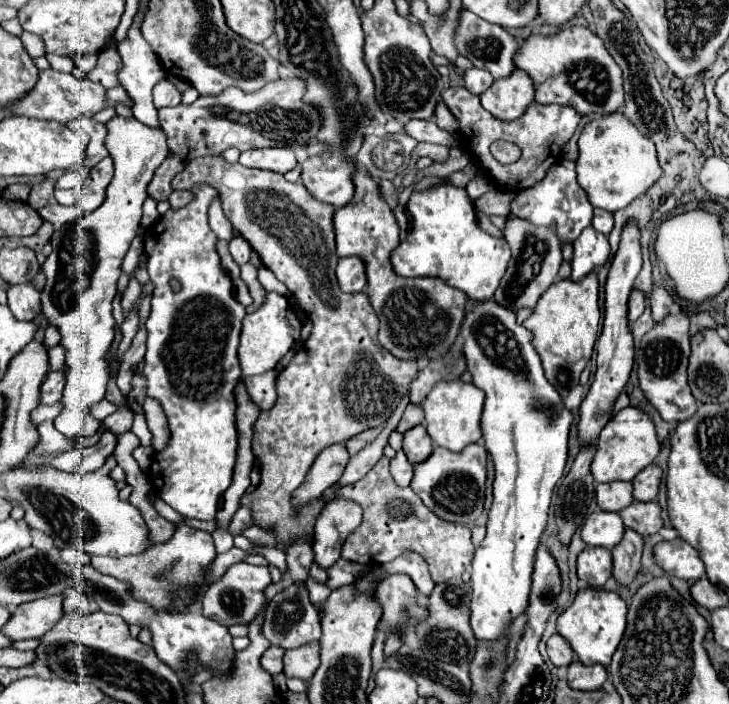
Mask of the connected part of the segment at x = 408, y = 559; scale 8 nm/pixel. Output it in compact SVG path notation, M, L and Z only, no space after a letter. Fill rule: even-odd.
M405 551L403 555L399 555L397 559L393 559L391 563L387 565L381 565L389 575L393 573L405 573L413 579L415 587L423 593L423 595L429 595L435 587L431 575L429 575L429 569L427 569L427 563L423 557L419 557L415 551Z

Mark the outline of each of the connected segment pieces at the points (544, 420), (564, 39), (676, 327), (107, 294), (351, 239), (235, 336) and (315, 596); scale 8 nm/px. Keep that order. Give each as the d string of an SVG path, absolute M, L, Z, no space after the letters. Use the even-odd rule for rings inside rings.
M493 299L479 301L467 315L461 325L463 335L463 355L467 359L467 371L473 377L473 385L485 391L483 407L483 439L485 447L495 463L495 481L493 481L493 505L487 521L487 537L477 549L471 567L471 629L477 639L497 639L509 633L509 627L515 617L527 609L531 573L535 561L535 549L539 537L547 525L547 513L551 505L551 495L557 481L563 477L567 461L567 441L573 415L565 409L563 399L555 387L545 379L541 359L533 347L533 335L523 325L517 323L515 313L507 307L495 303Z
M571 25L553 37L531 35L515 55L515 65L533 79L537 103L567 105L579 115L611 115L623 109L623 77L619 65L589 27Z
M679 311L667 315L663 323L655 323L647 335L641 339L641 347L637 351L637 375L639 387L645 399L665 415L677 415L677 419L689 419L697 411L697 401L687 385L687 357L689 357L689 317Z
M115 115L113 119L107 121L107 129L109 129L109 135L107 135L105 145L115 161L115 177L107 187L107 199L93 213L89 213L73 223L67 223L63 229L55 231L51 237L53 251L43 263L43 271L47 275L47 283L41 291L43 315L49 325L59 329L61 345L65 347L65 386L61 399L63 411L55 417L55 429L61 431L63 435L67 435L69 439L89 437L101 427L101 421L97 421L91 415L91 407L105 399L105 389L107 389L107 381L109 381L109 367L105 361L105 353L113 341L113 327L115 327L115 319L111 315L111 301L117 293L121 261L139 231L141 205L147 199L147 185L151 183L155 169L163 163L163 159L169 153L163 129L147 127L147 125L139 123L135 117Z
M365 171L355 173L355 197L349 205L335 211L337 257L359 257L367 273L367 297L375 309L381 327L379 343L393 351L397 359L441 359L459 333L465 315L467 295L431 277L401 277L391 267L391 251L399 245L399 225L391 207L379 195L379 185Z
M201 183L193 187L195 199L183 209L169 209L157 223L145 229L143 243L147 255L147 269L155 291L151 297L151 315L147 319L147 353L141 375L147 381L147 397L161 403L169 415L171 441L169 447L157 453L149 469L149 481L159 497L185 517L211 521L219 509L223 493L233 481L233 467L237 457L237 427L235 427L235 385L241 381L241 367L237 359L237 345L241 335L241 321L247 315L245 307L233 295L231 277L223 271L215 243L217 235L207 223L207 207L217 195L213 187ZM169 279L179 279L181 289L173 291Z
M307 579L307 587L309 587L309 593L311 593L311 601L315 603L315 607L319 607L319 603L325 603L327 601L327 595L331 593L331 589L327 585L321 585L317 583L315 579Z

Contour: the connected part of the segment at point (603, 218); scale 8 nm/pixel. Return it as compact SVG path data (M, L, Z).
M595 209L595 217L593 217L593 227L603 233L603 235L609 235L611 229L613 229L613 215L609 211L601 211L601 209Z

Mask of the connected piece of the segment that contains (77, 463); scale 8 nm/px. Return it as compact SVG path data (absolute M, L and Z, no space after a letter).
M105 431L101 441L93 447L83 449L71 449L67 453L61 453L51 459L51 465L59 471L67 473L93 473L103 467L105 459L113 453L117 445L117 437L111 431Z

